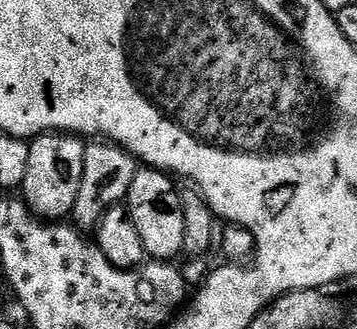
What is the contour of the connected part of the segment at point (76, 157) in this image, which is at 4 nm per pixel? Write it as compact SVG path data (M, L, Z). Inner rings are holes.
M64 132L38 134L29 142L27 176L23 176L19 190L34 214L49 220L65 220L72 215L75 196L79 196L79 184L83 181L85 148L86 143L78 135Z

